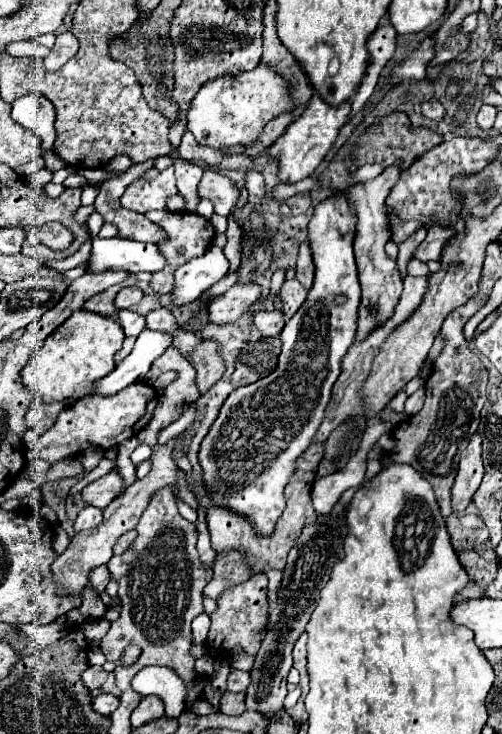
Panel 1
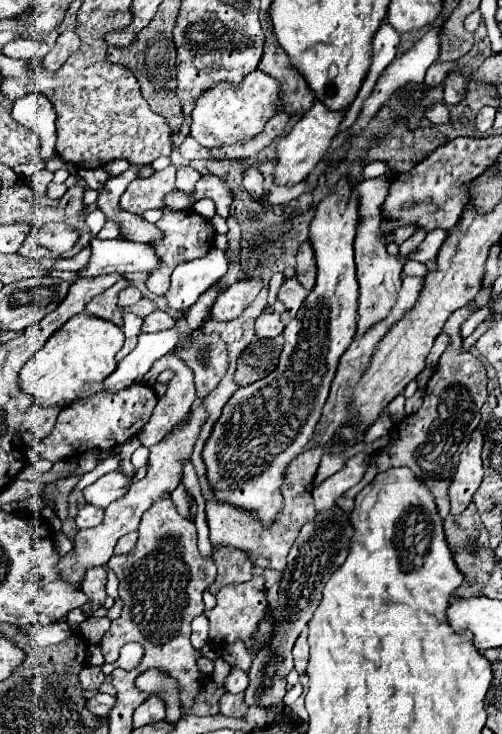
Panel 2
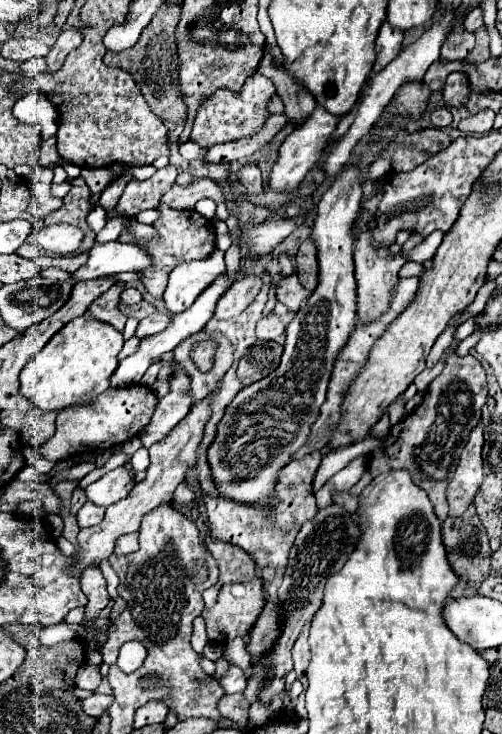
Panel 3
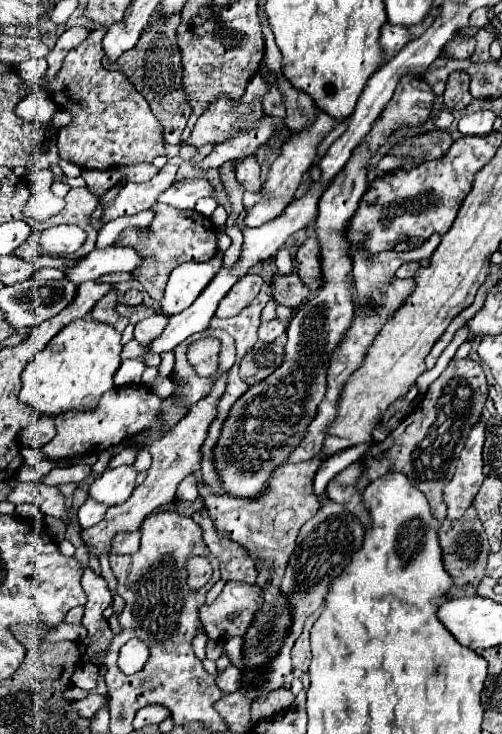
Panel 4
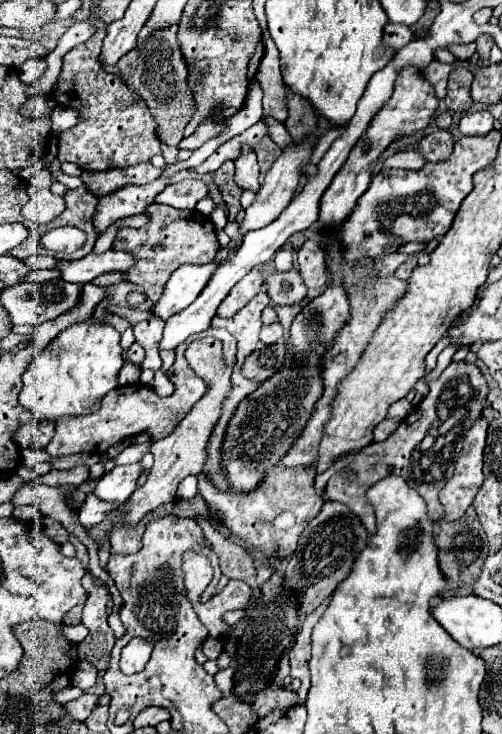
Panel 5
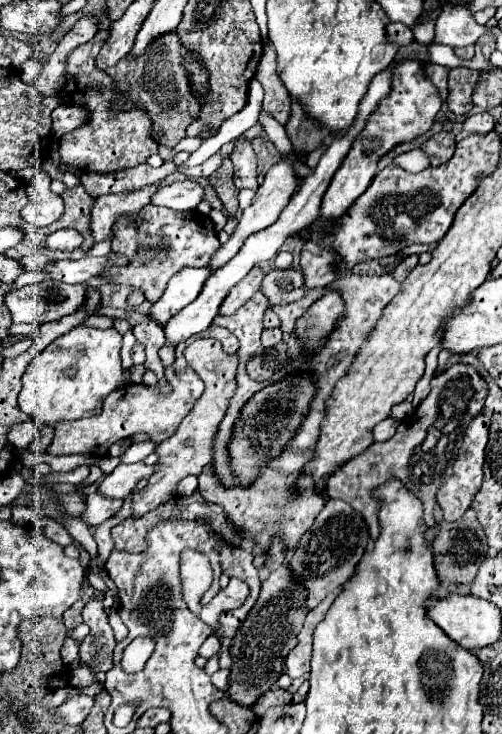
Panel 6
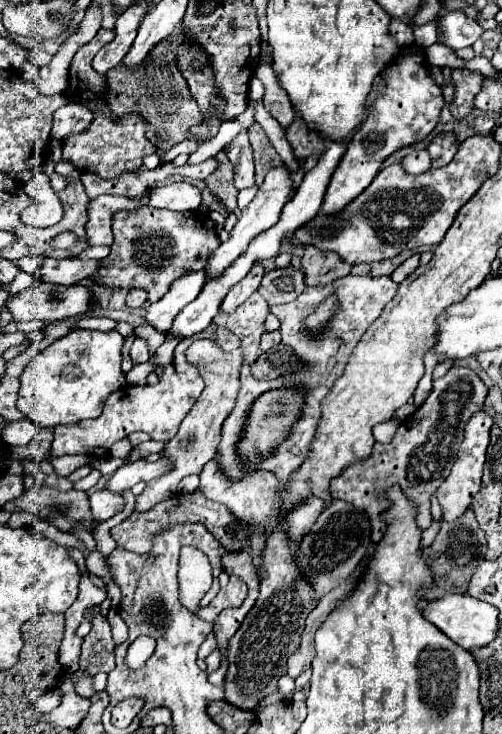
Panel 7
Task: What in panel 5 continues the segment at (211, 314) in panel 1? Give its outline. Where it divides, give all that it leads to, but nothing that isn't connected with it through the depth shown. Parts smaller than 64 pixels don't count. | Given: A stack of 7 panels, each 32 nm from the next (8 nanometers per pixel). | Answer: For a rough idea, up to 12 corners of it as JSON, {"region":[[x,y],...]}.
{"region":[[250,270],[218,306],[218,316],[234,316],[262,284],[262,272]]}

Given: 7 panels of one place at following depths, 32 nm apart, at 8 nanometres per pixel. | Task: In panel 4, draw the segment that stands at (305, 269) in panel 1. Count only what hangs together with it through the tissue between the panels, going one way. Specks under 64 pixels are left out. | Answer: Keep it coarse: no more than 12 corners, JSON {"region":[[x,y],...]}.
{"region":[[308,238],[296,254],[298,276],[316,292],[322,284],[320,246]]}

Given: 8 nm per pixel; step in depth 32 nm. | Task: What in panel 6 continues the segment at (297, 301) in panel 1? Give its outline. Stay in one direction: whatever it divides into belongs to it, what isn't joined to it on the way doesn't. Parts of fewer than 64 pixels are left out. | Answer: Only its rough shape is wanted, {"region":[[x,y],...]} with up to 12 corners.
{"region":[[272,270],[262,282],[270,304],[306,294],[298,270]]}

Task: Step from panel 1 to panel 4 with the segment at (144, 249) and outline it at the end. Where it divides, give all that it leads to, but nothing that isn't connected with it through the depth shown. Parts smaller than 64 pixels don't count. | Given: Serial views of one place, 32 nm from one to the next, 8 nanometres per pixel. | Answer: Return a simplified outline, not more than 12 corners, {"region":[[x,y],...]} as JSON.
{"region":[[110,244],[66,270],[82,284],[112,272],[134,272],[142,254]]}

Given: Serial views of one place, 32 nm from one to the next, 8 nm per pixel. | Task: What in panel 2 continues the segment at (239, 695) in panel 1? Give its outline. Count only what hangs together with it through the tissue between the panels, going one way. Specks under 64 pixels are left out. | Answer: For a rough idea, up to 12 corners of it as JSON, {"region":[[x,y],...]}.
{"region":[[244,692],[220,698],[220,714],[240,718],[248,710]]}

